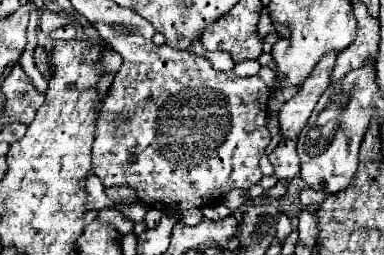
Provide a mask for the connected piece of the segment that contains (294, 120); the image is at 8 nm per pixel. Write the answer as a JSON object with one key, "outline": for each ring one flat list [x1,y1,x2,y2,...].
{"outline":[[325,55,325,59,321,59,321,63,317,63,317,67,313,69,313,75,309,75,309,79,305,79,305,83,299,87,297,95,283,103,283,107,279,109,279,129,285,139,297,139,297,135,305,127,317,99,329,87,335,57,337,55]]}

